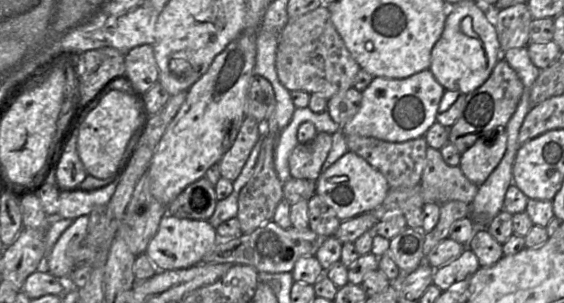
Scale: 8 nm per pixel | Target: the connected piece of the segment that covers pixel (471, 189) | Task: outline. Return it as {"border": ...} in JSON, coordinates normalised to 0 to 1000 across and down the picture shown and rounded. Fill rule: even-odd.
{"border":[[[761,482],[746,617],[754,673],[817,663],[833,677],[848,634],[848,614],[826,587],[814,548],[796,548],[780,498]]]}

